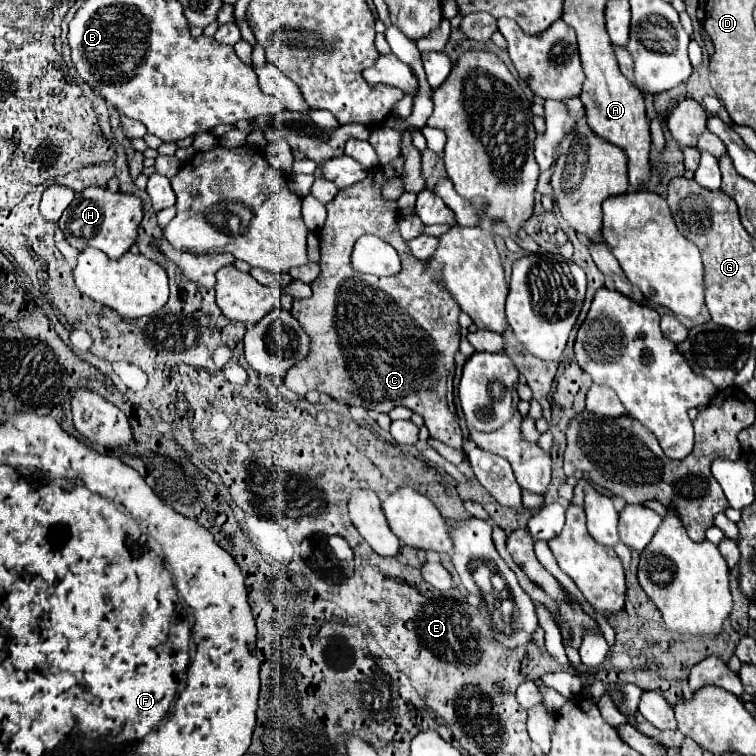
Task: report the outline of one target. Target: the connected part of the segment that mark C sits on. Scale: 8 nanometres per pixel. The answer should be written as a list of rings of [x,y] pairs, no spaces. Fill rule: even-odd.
[[[369,169],[367,171],[367,177],[365,181],[359,181],[357,185],[351,185],[349,189],[343,189],[335,195],[333,201],[327,203],[327,221],[323,225],[323,229],[319,231],[319,243],[321,243],[321,261],[319,261],[319,267],[321,267],[321,273],[317,275],[317,279],[311,283],[311,289],[313,289],[313,295],[309,299],[297,299],[293,301],[293,309],[291,309],[291,315],[301,323],[303,331],[309,335],[309,341],[311,341],[311,347],[309,347],[309,353],[305,359],[301,359],[299,363],[295,363],[287,375],[285,375],[285,385],[297,393],[297,395],[305,395],[307,391],[315,389],[319,393],[327,393],[331,395],[333,399],[341,399],[345,405],[359,405],[359,407],[365,407],[365,409],[371,409],[371,411],[377,411],[377,413],[389,413],[393,407],[397,405],[403,405],[403,407],[409,407],[413,413],[421,415],[425,419],[425,427],[429,429],[429,435],[457,451],[463,451],[461,443],[463,443],[463,437],[461,437],[461,429],[459,429],[459,419],[457,419],[457,413],[455,413],[455,407],[453,407],[453,377],[455,377],[455,353],[459,349],[459,323],[457,323],[457,317],[461,313],[461,309],[455,305],[455,301],[449,297],[449,293],[445,293],[445,289],[441,289],[441,285],[437,285],[437,281],[429,281],[429,277],[421,277],[421,269],[425,269],[425,263],[415,259],[405,241],[401,239],[399,235],[399,229],[397,229],[397,203],[395,201],[383,201],[381,199],[381,187],[383,183],[387,181],[387,177],[383,175],[383,169]],[[361,235],[375,235],[387,243],[391,243],[397,253],[399,253],[399,259],[403,263],[403,269],[399,275],[395,277],[369,277],[369,275],[359,275],[351,269],[351,251],[353,251],[353,245],[355,241],[361,237]]]

